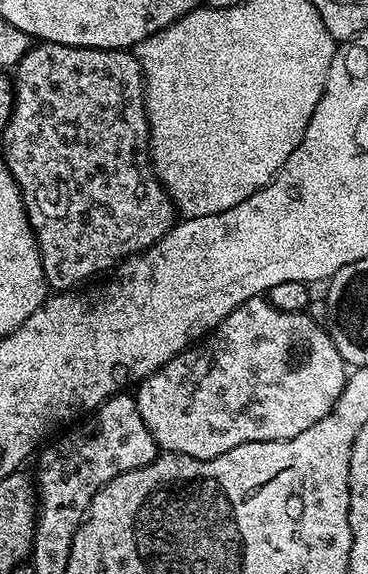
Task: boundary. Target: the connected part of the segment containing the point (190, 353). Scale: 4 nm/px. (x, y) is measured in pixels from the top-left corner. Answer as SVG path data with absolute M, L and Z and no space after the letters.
M258 297L251 301L243 301L243 305L236 307L204 339L180 351L174 359L164 363L155 374L140 380L139 386L135 391L135 398L137 400L137 408L139 409L139 417L143 417L143 425L147 425L151 437L157 442L158 448L162 452L186 455L187 457L195 457L196 459L214 459L223 453L227 453L227 449L235 449L235 445L247 445L255 441L279 441L280 439L299 437L299 433L303 433L303 429L311 429L311 425L315 425L315 421L327 417L327 413L333 411L335 401L339 401L339 397L345 388L346 378L346 361L339 353L339 349L335 349L329 332L324 326L317 324L305 311L275 309L275 305L271 305L268 298Z

